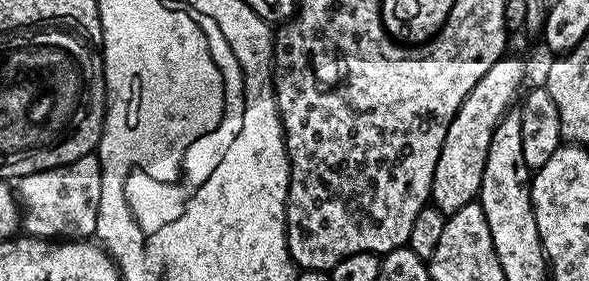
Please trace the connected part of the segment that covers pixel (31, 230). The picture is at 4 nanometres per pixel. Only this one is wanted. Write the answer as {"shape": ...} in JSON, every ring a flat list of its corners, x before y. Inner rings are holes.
{"shape":[[95,153,73,159,68,165,26,173,18,178,17,196,21,229,26,236,44,239,91,239,95,237,97,211,101,207,101,163]]}

